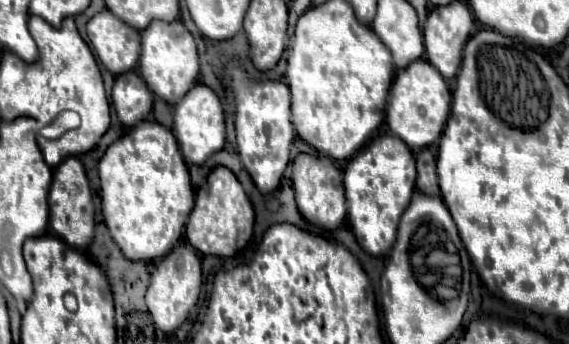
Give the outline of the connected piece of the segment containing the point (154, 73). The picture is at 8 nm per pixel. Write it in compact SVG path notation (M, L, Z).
M182 20L174 22L150 22L142 34L142 54L138 62L138 70L146 80L148 88L166 100L168 104L176 104L190 88L196 84L198 68L198 50L192 34L186 30Z

